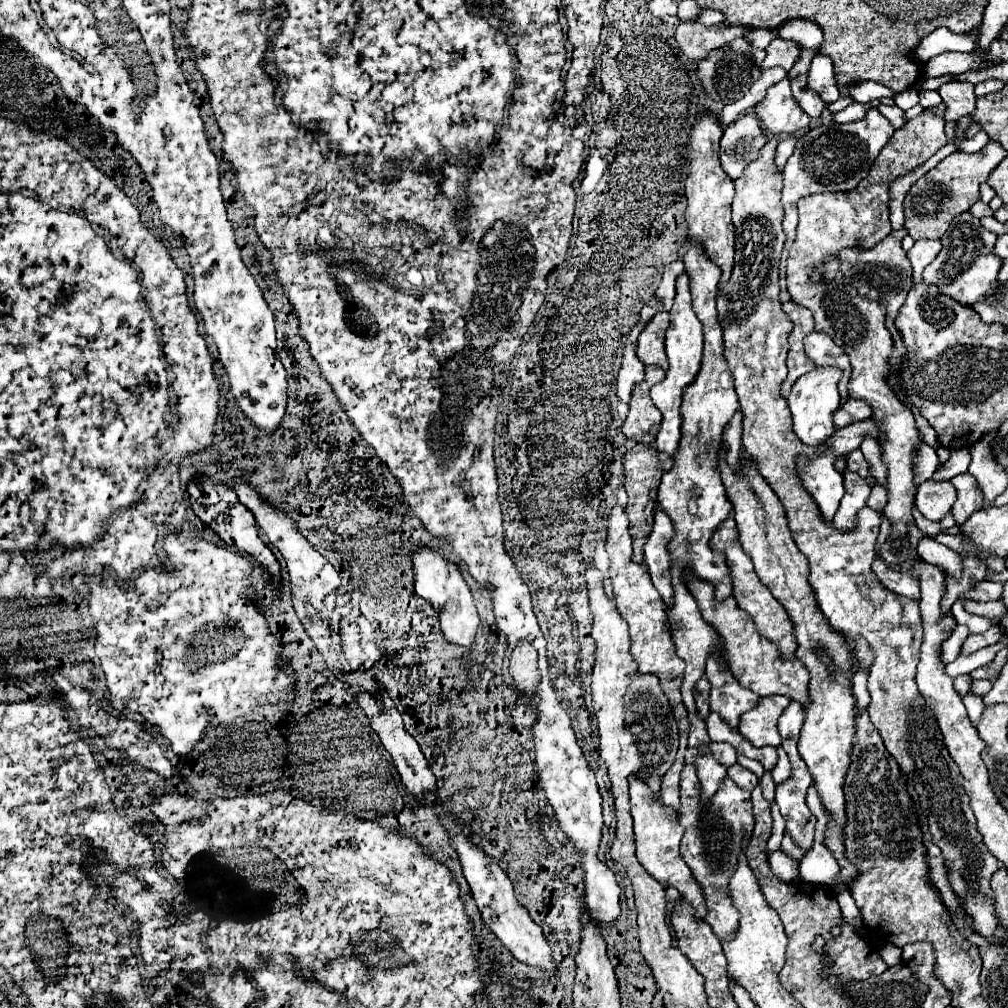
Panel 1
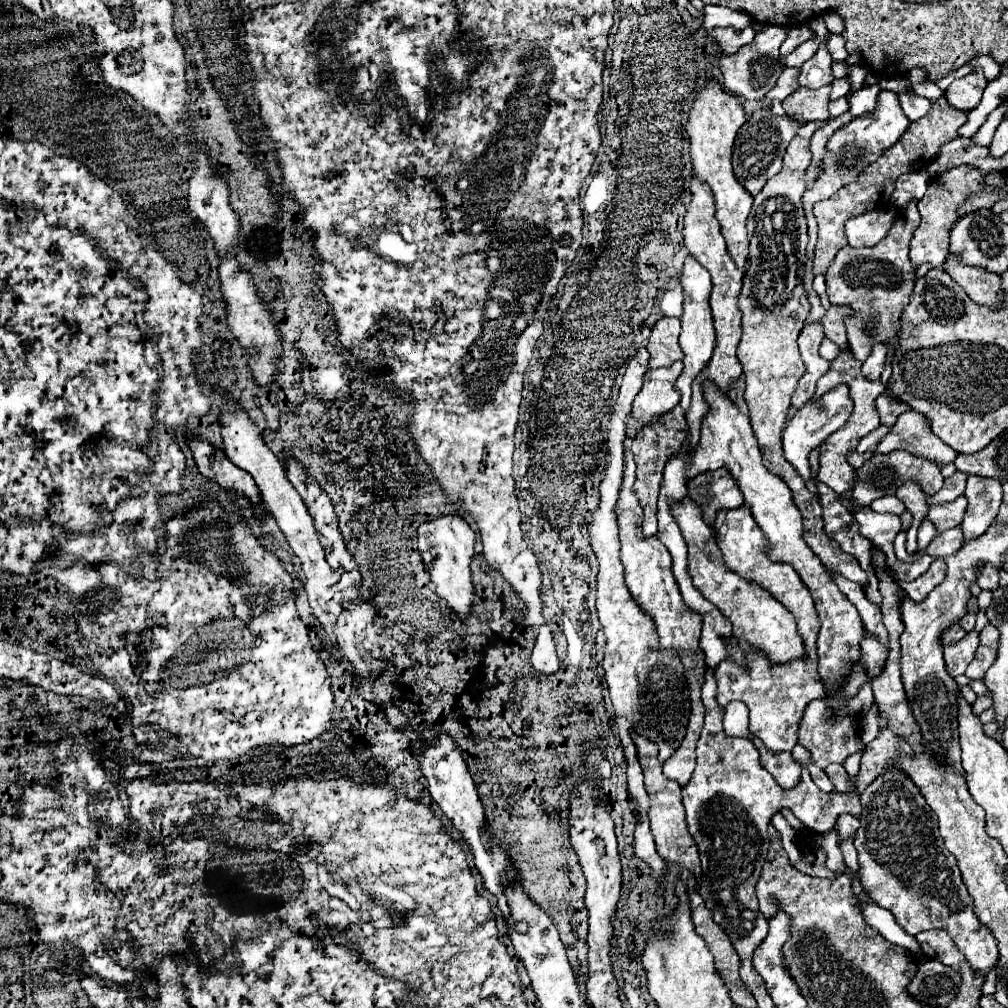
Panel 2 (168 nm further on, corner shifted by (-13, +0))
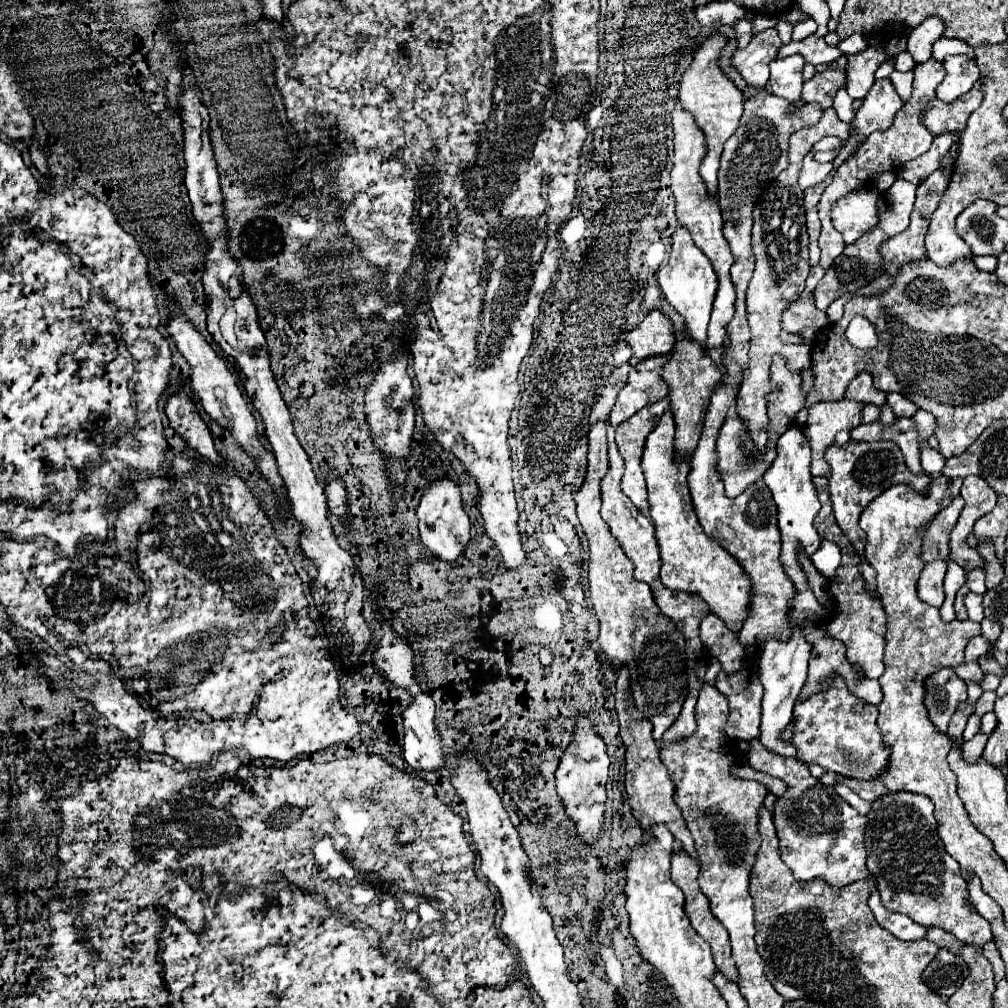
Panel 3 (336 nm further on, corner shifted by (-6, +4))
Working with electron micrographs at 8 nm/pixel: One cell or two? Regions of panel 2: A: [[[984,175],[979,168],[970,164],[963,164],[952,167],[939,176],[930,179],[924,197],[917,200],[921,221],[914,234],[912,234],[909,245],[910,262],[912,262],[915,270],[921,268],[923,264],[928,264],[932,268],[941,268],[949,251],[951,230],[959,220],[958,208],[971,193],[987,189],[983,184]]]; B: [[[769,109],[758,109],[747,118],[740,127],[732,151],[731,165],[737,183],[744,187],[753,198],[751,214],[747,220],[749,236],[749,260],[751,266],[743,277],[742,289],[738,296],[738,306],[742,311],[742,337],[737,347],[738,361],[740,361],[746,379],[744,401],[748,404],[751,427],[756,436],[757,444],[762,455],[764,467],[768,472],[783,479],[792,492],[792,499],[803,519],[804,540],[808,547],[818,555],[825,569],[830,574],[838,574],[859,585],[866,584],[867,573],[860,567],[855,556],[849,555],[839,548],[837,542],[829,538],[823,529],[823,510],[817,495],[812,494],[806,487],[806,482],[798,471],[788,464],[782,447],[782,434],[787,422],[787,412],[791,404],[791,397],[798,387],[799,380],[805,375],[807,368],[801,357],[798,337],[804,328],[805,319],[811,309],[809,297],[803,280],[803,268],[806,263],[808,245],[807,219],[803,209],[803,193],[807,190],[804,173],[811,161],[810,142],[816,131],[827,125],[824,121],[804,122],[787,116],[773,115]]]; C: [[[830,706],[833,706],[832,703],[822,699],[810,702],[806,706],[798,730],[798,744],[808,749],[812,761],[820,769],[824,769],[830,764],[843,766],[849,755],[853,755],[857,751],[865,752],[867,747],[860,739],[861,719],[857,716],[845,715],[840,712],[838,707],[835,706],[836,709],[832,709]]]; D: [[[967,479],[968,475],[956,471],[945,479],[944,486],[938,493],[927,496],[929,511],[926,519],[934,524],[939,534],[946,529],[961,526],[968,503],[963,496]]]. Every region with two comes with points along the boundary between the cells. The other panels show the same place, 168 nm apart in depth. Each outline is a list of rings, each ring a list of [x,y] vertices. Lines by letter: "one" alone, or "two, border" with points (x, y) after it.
A: one
B: two, border (805, 122), (794, 133), (787, 144), (782, 157), (781, 171), (772, 176), (753, 198)
C: one
D: two, border (962, 496), (960, 495), (944, 504), (929, 506)

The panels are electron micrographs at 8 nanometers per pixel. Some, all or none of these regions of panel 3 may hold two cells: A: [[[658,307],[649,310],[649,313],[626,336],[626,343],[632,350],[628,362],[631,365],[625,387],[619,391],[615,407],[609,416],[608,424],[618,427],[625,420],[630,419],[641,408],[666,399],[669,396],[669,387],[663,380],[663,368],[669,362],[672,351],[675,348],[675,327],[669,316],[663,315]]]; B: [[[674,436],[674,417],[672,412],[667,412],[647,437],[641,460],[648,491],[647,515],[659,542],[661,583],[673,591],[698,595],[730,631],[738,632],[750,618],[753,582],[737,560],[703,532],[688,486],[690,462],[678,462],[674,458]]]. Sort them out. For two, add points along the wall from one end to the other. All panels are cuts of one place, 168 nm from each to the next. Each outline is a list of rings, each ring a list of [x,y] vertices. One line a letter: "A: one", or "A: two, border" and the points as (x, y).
A: two, border (670, 354), (648, 356), (631, 366)
B: one

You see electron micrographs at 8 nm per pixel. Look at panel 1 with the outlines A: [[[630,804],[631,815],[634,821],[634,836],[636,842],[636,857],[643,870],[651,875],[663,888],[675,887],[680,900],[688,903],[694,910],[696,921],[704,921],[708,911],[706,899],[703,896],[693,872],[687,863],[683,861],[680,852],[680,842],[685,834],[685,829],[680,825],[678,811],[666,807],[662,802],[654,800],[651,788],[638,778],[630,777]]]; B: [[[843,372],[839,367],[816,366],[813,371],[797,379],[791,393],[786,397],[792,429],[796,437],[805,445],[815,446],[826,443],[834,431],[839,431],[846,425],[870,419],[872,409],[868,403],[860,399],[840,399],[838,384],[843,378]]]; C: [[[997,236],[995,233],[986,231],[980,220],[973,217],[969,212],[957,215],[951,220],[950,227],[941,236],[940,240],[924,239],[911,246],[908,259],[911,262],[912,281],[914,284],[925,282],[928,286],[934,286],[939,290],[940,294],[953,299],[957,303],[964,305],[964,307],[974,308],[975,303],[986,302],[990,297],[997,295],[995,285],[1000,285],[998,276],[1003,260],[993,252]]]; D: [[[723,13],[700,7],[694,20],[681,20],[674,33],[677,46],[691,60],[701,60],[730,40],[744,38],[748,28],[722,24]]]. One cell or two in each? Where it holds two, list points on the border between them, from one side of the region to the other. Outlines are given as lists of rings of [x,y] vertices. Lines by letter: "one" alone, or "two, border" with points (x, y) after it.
A: one
B: two, border (842, 400), (831, 413), (831, 427), (834, 430)
C: two, border (940, 240), (938, 253), (922, 271), (921, 278), (923, 281)
D: two, border (694, 19), (696, 22), (705, 25), (721, 24)

